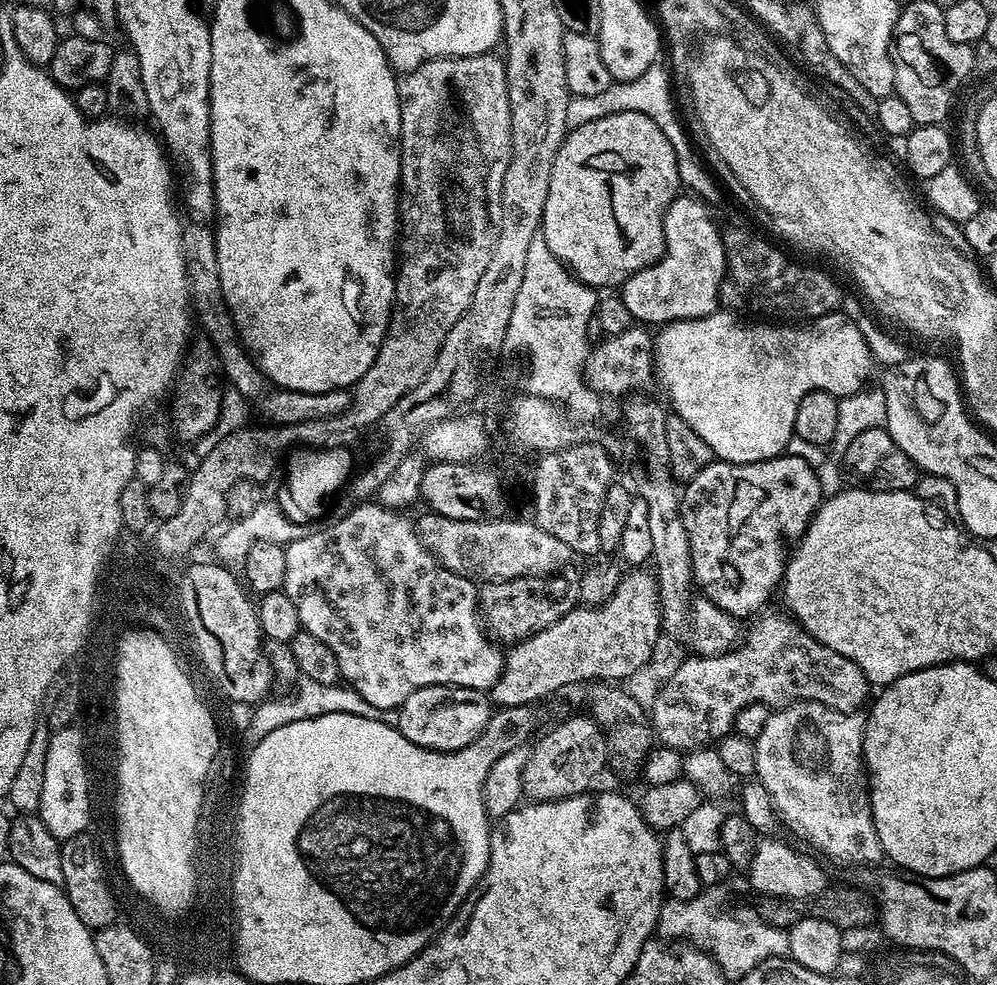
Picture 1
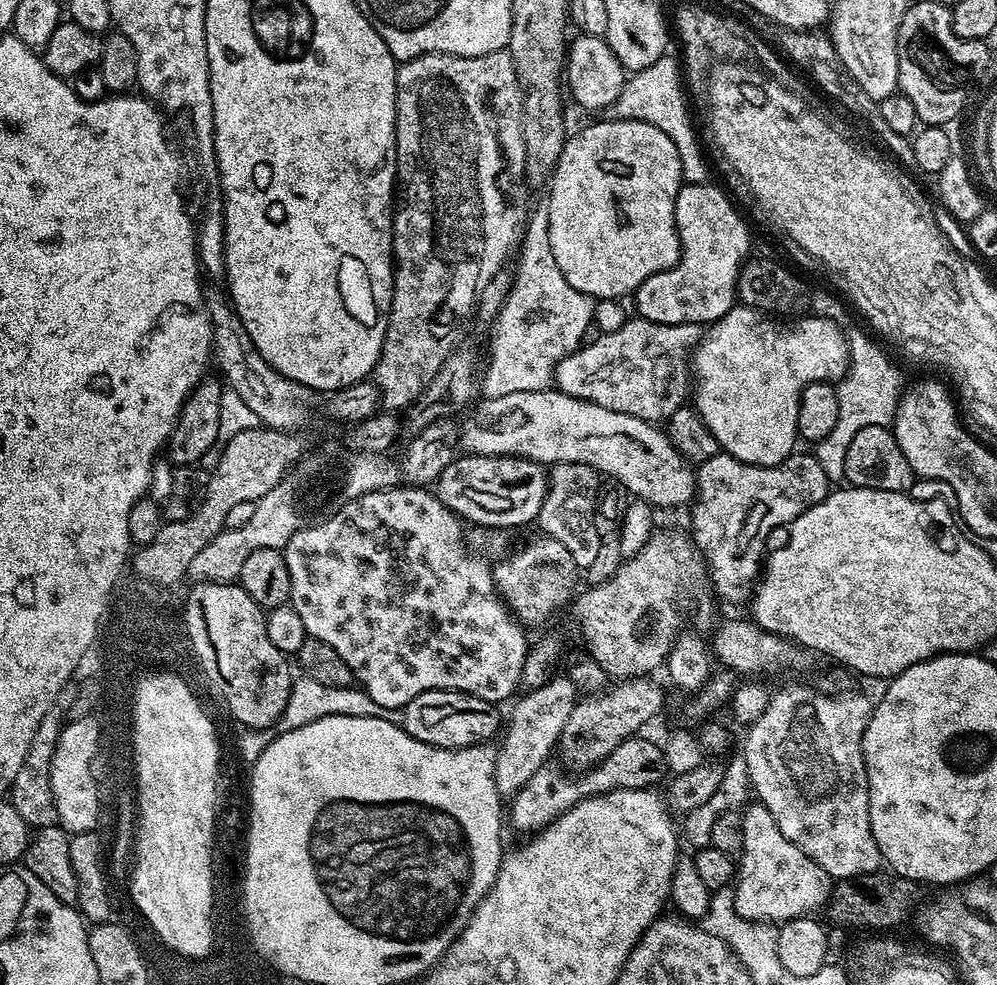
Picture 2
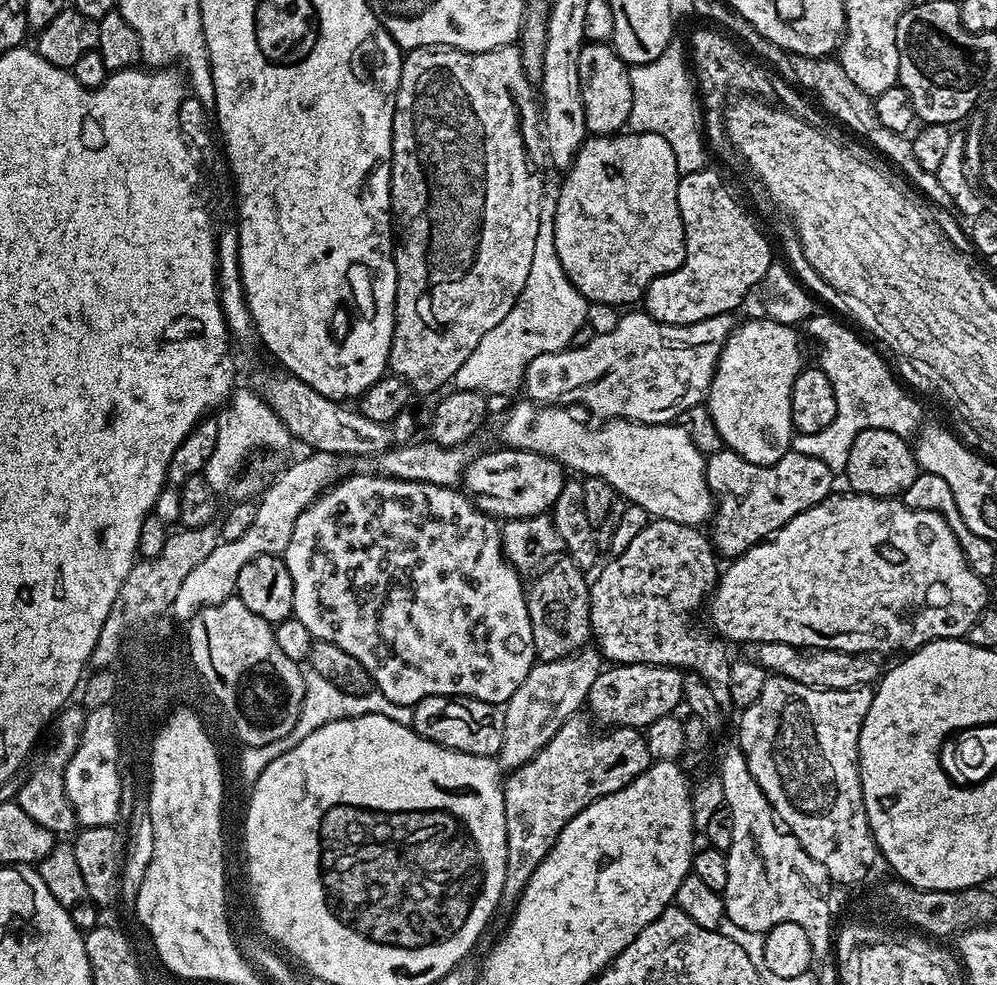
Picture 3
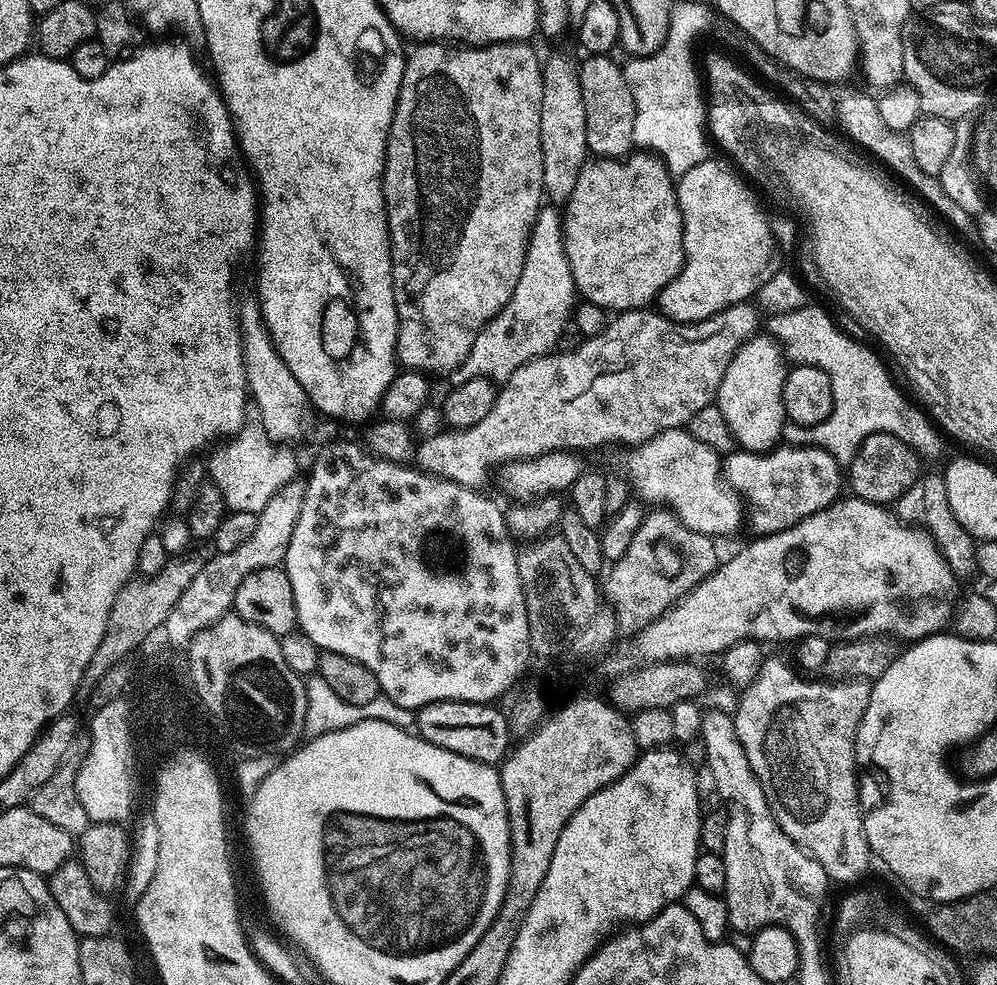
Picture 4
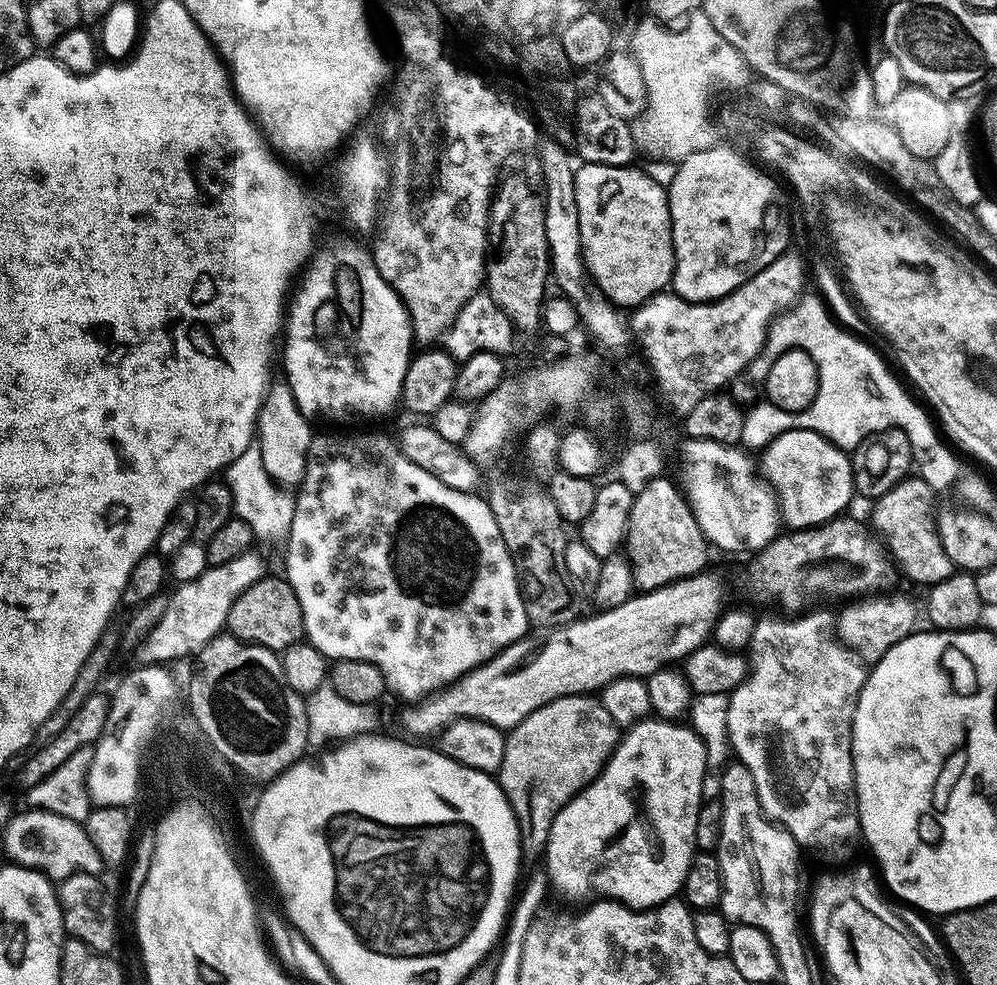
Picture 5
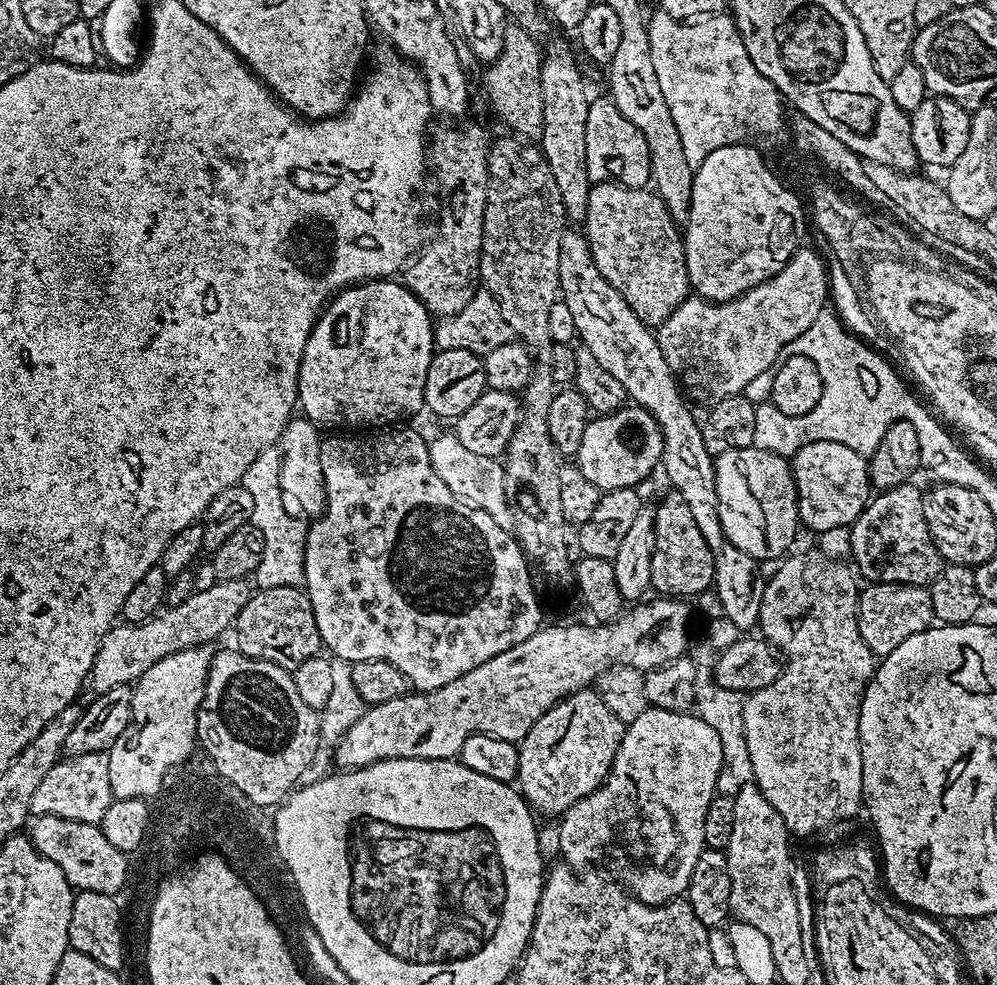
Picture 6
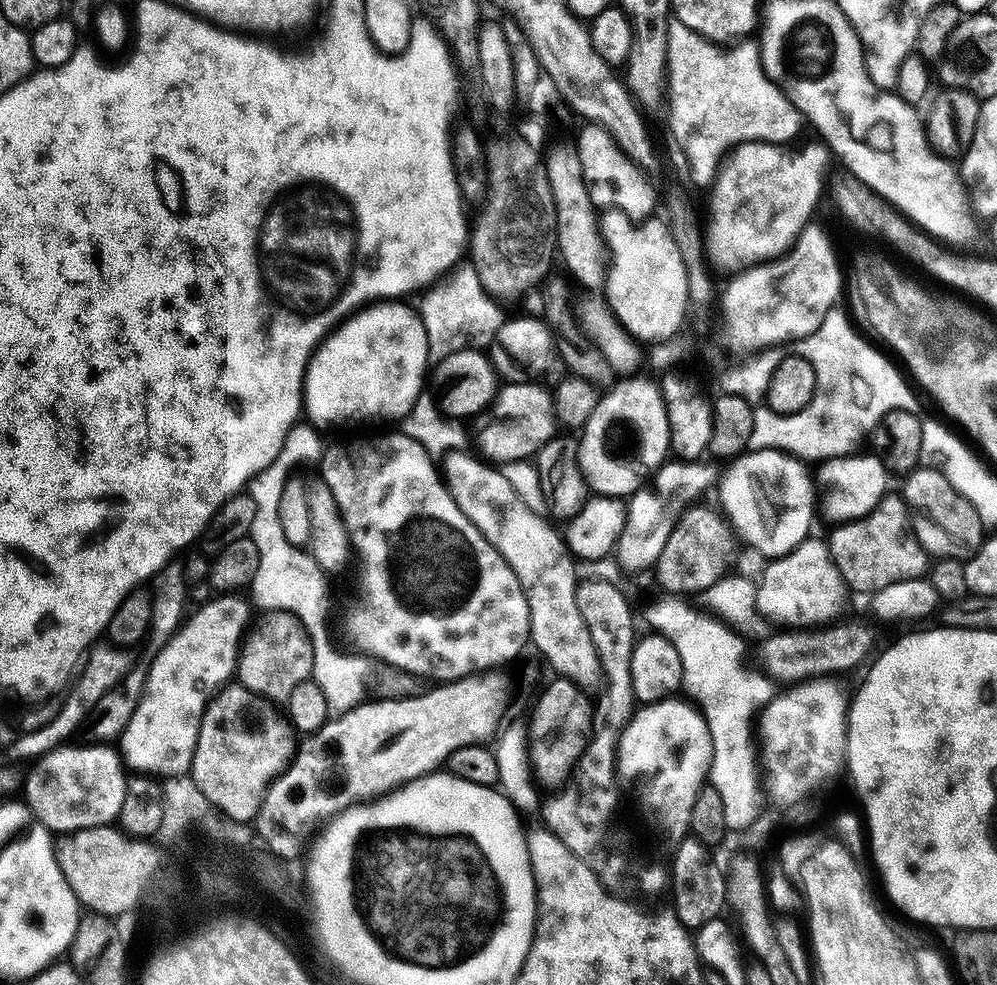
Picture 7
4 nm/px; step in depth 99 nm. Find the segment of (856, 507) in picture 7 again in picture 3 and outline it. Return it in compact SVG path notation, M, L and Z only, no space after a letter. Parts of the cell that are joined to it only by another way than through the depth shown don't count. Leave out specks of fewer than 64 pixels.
M731 450L716 452L713 456L707 457L704 473L708 479L710 491L718 494L718 499L714 504L714 515L710 520L710 525L712 524L710 539L715 551L721 557L728 556L727 558L735 558L743 552L749 552L754 545L769 539L781 528L785 528L795 516L810 510L833 491L834 474L826 466L826 462L818 462L818 458L810 458L795 450L789 450L782 459L770 466L746 462L739 454Z

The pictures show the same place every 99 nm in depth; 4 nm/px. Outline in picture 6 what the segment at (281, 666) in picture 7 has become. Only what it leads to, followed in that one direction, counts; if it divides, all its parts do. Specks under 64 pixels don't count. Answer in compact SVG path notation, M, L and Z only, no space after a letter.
M274 584L253 591L251 598L236 615L235 647L250 658L274 662L286 669L298 667L306 658L321 651L318 622L314 618L312 603L303 587Z

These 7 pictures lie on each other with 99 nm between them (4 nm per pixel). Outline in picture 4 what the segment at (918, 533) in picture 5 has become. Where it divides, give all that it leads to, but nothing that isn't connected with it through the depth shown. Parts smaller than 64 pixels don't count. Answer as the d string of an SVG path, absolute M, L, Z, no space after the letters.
M921 474L912 483L910 490L906 490L906 494L897 498L894 511L903 523L915 526L931 536L932 541L939 549L940 556L947 564L947 568L952 571L953 577L960 578L960 576L973 575L976 572L973 537L968 535L968 531L960 525L958 518L954 518L954 514L950 510L943 475L928 476L928 474Z

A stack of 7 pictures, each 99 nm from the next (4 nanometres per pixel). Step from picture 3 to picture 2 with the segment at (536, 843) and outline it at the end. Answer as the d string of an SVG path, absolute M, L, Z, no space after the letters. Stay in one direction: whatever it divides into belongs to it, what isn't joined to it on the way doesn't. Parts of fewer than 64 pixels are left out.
M640 734L628 737L600 763L576 775L560 776L559 767L539 768L534 778L530 778L530 782L526 782L522 790L518 790L516 795L511 797L513 826L520 832L535 834L547 824L553 824L563 812L570 810L579 800L585 800L587 796L598 796L602 792L612 792L616 788L656 786L656 783L660 779L663 781L666 776L663 750L657 741L643 740L642 737Z

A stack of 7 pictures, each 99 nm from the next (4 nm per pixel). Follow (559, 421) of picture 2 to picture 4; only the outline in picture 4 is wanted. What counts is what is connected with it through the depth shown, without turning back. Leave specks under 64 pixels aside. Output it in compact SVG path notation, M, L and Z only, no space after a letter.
M684 428L660 432L635 452L636 469L630 472L635 491L640 491L645 501L653 500L653 505L667 506L691 532L719 538L738 531L743 520L745 523L746 505L740 493L724 479L721 457Z

